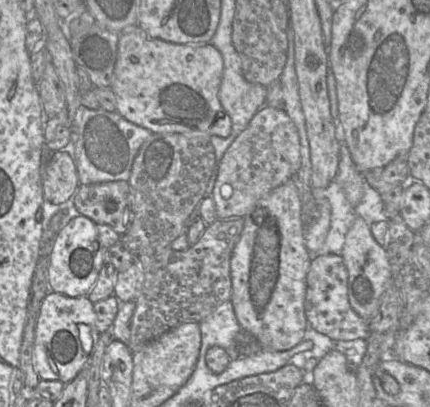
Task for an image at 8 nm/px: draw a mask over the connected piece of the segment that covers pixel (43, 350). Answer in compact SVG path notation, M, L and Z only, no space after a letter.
M49 291L40 304L35 324L33 360L36 372L41 380L61 381L69 383L83 370L92 349L97 346L100 332L94 326L97 320L93 302L87 296L69 297L67 295Z

